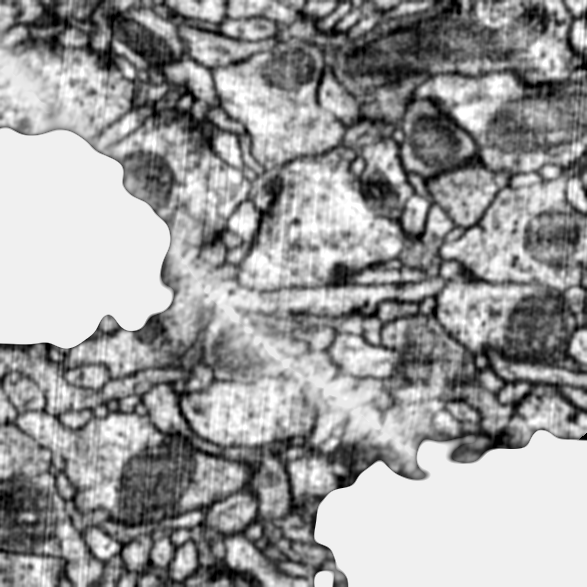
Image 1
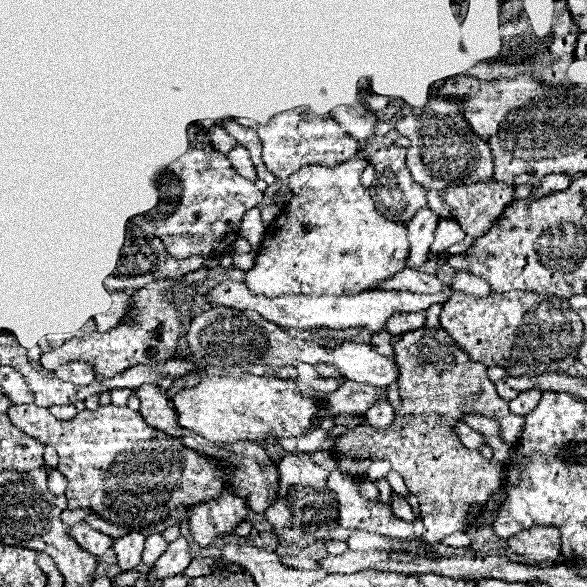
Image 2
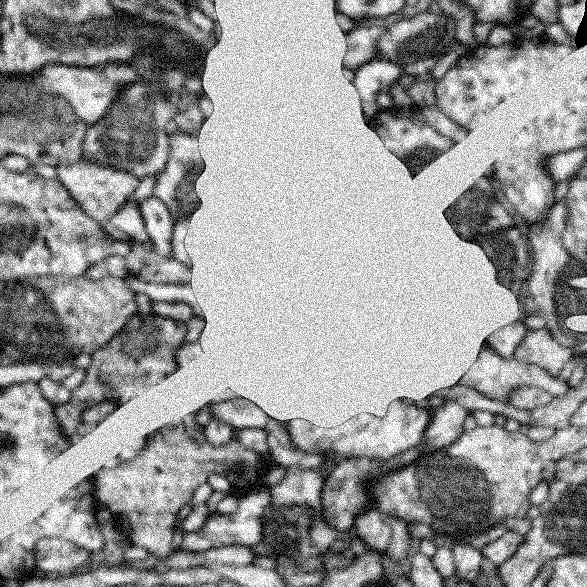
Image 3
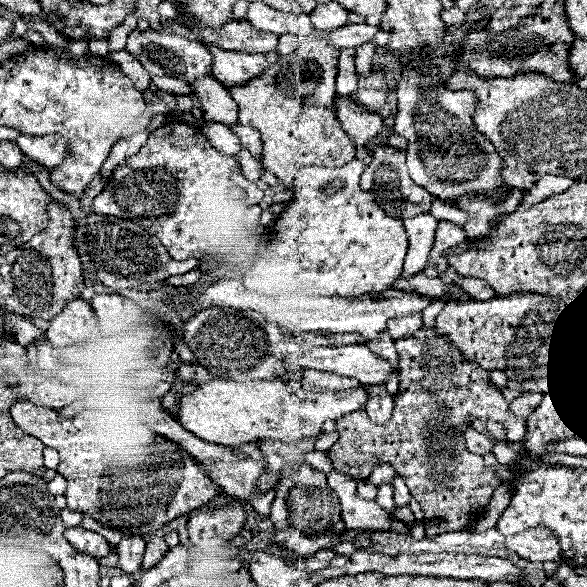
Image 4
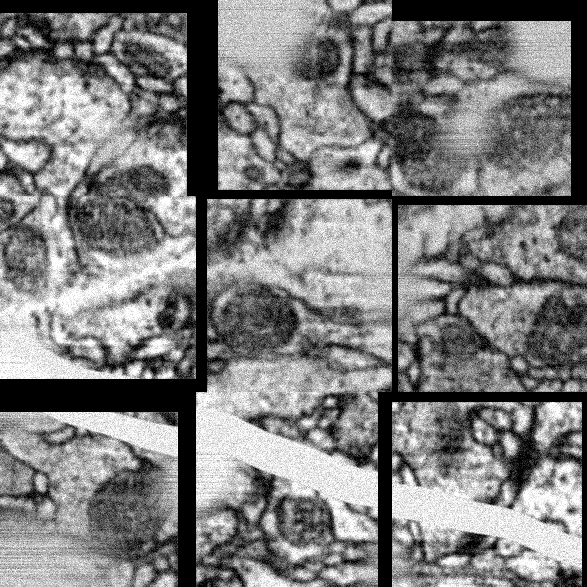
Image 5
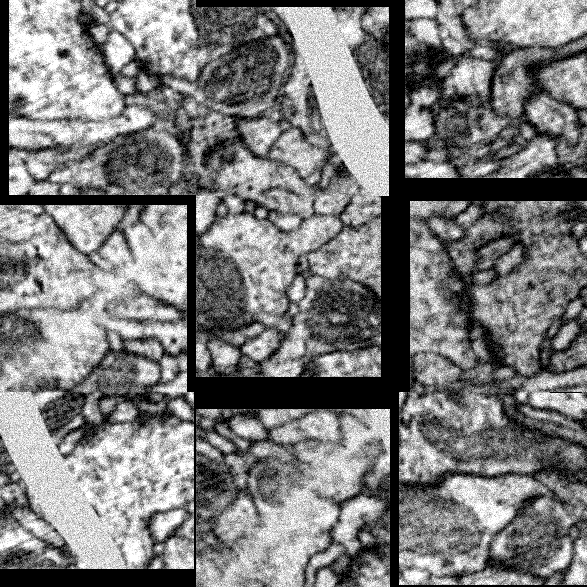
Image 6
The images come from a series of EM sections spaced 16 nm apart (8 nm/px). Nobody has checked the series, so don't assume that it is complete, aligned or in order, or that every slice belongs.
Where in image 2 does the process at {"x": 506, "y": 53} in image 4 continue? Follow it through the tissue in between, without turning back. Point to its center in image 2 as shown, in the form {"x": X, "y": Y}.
{"x": 541, "y": 43}

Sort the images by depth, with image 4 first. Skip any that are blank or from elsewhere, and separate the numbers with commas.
4, 5, 2, 3, 6, 1

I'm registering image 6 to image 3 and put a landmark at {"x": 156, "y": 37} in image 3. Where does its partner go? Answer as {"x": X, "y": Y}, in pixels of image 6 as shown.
{"x": 557, "y": 452}

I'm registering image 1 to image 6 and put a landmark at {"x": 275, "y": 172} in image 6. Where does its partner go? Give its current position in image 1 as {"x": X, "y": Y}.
{"x": 94, "y": 349}

